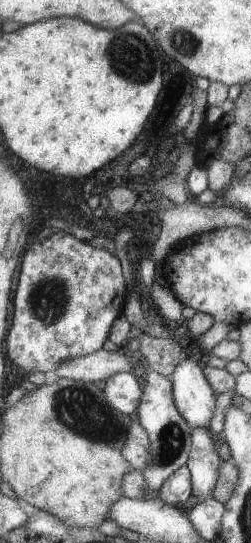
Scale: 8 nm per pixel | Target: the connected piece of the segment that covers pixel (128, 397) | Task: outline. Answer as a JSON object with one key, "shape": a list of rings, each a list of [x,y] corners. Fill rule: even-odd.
{"shape":[[[117,373],[106,380],[103,392],[106,393],[107,402],[115,410],[132,416],[137,412],[143,390],[142,380],[137,375]]]}

